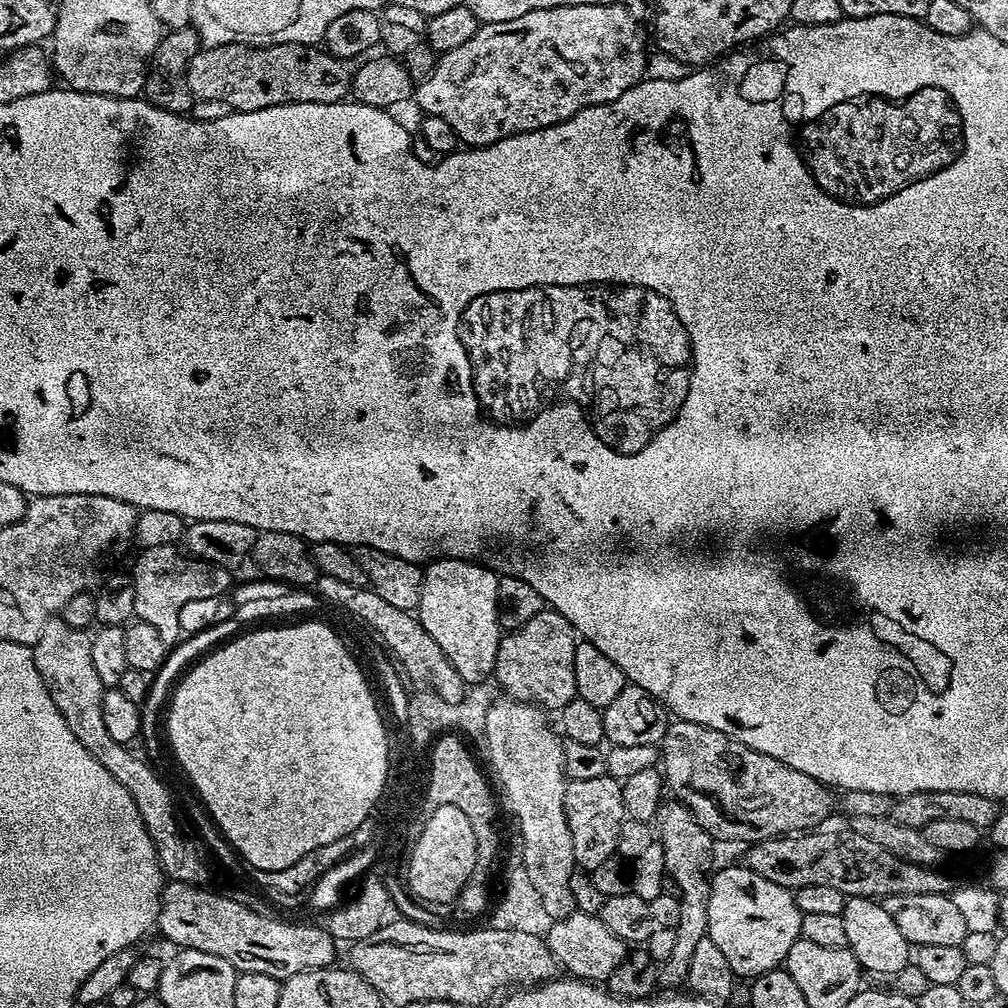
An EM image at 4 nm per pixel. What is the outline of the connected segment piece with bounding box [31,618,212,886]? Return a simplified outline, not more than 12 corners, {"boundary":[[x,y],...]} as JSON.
{"boundary":[[53,618],[31,645],[66,726],[134,798],[165,877],[204,886],[205,845],[168,788],[102,723],[85,629]]}

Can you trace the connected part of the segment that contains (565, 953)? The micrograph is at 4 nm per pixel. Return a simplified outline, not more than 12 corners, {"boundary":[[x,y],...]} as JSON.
{"boundary":[[571,912],[546,939],[569,977],[606,982],[629,945],[599,915]]}

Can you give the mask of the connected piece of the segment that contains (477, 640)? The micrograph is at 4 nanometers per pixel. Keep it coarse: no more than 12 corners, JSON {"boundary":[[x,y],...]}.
{"boundary":[[424,568],[419,622],[468,686],[496,670],[497,573]]}

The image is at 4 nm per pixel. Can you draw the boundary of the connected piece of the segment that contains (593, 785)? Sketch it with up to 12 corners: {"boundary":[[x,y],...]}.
{"boundary":[[568,780],[566,822],[581,869],[616,855],[621,781]]}

